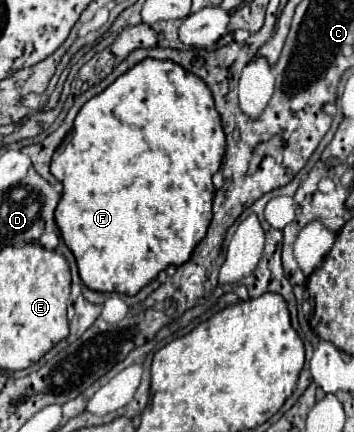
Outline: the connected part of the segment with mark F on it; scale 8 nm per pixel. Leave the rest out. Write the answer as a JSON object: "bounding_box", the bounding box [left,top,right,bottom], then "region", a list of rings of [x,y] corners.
{"bounding_box":[50,58,226,296],"region":[[[146,58],[146,60],[138,62],[134,68],[130,68],[128,72],[124,72],[122,76],[118,76],[104,92],[90,98],[82,106],[82,110],[78,112],[78,116],[74,120],[74,128],[70,130],[70,134],[66,136],[62,146],[56,148],[56,152],[52,156],[52,166],[50,166],[50,172],[54,174],[54,178],[64,184],[62,198],[60,198],[60,204],[56,208],[56,224],[62,232],[62,238],[64,238],[66,246],[76,256],[82,282],[88,288],[98,290],[98,292],[118,292],[118,294],[134,296],[134,294],[140,292],[140,288],[144,288],[150,280],[154,280],[158,276],[158,272],[162,272],[170,264],[174,264],[174,266],[184,264],[190,258],[196,244],[204,238],[206,228],[210,224],[212,198],[214,198],[212,176],[220,170],[222,156],[224,156],[224,146],[226,146],[226,136],[224,136],[224,130],[222,130],[220,114],[214,108],[212,92],[208,90],[206,82],[202,78],[198,78],[192,72],[186,72],[176,62]]]}

